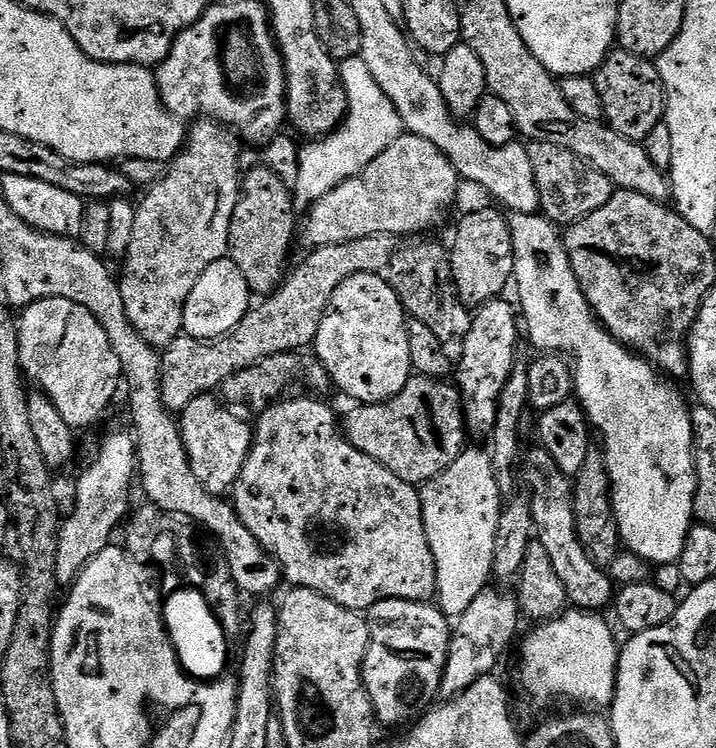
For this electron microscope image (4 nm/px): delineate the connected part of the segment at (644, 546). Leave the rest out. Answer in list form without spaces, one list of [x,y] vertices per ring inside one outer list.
[[[517,212],[511,213],[507,222],[514,246],[514,288],[520,291],[518,308],[522,313],[523,327],[524,324],[528,327],[528,336],[534,347],[561,348],[572,355],[574,396],[588,417],[589,425],[598,433],[602,445],[608,482],[612,486],[612,509],[623,547],[649,560],[652,566],[675,564],[682,554],[688,529],[694,523],[692,507],[696,501],[696,466],[689,405],[684,405],[683,398],[649,361],[614,339],[597,320],[596,313],[578,286],[578,278],[570,266],[568,251],[564,248],[557,225],[542,214]]]

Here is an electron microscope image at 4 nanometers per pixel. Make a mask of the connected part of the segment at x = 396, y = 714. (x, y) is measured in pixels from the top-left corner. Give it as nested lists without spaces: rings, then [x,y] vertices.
[[[383,600],[368,609],[366,619],[370,642],[364,659],[364,674],[367,677],[366,687],[375,719],[384,724],[411,725],[417,718],[423,717],[440,696],[444,667],[448,661],[449,617],[432,602]]]

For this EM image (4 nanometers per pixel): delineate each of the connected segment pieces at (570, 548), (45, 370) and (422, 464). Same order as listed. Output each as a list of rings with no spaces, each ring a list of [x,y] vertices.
[[[533,446],[527,449],[526,455],[522,460],[522,470],[524,466],[524,478],[522,480],[528,483],[526,489],[527,495],[532,501],[532,526],[534,529],[535,539],[546,549],[546,554],[550,557],[550,562],[554,565],[554,571],[558,573],[558,578],[562,581],[562,586],[566,586],[566,594],[569,601],[577,609],[580,610],[604,610],[604,608],[613,603],[614,587],[612,588],[612,580],[607,576],[605,569],[601,565],[595,564],[588,556],[588,551],[582,546],[582,542],[576,533],[576,519],[574,518],[574,502],[572,501],[573,481],[566,475],[562,474],[562,470],[558,470],[554,458],[550,458],[550,454],[546,454],[546,450],[539,446]]]
[[[50,300],[29,304],[18,316],[16,345],[25,377],[50,398],[73,430],[90,427],[107,410],[116,391],[121,391],[118,354],[86,306]]]
[[[413,375],[404,389],[382,404],[357,403],[342,416],[345,439],[362,454],[382,462],[402,482],[423,486],[445,472],[466,447],[466,425],[459,387],[447,379]]]

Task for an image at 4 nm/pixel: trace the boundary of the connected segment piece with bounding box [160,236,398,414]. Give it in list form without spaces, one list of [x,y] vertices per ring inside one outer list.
[[[367,236],[345,244],[331,244],[325,248],[316,248],[308,252],[309,256],[293,272],[291,269],[290,275],[276,292],[260,302],[260,305],[257,303],[249,307],[246,318],[238,322],[238,326],[230,335],[223,336],[220,340],[201,341],[183,334],[179,336],[173,344],[163,349],[160,358],[160,389],[164,407],[173,414],[179,414],[186,410],[186,406],[190,406],[190,402],[194,402],[194,398],[219,389],[220,385],[226,382],[226,378],[247,368],[253,368],[266,358],[296,354],[301,350],[311,349],[316,343],[318,326],[322,326],[322,318],[326,314],[334,290],[338,290],[338,286],[342,286],[342,282],[346,282],[346,278],[354,274],[383,273],[390,266],[397,250],[398,240],[394,236]]]

